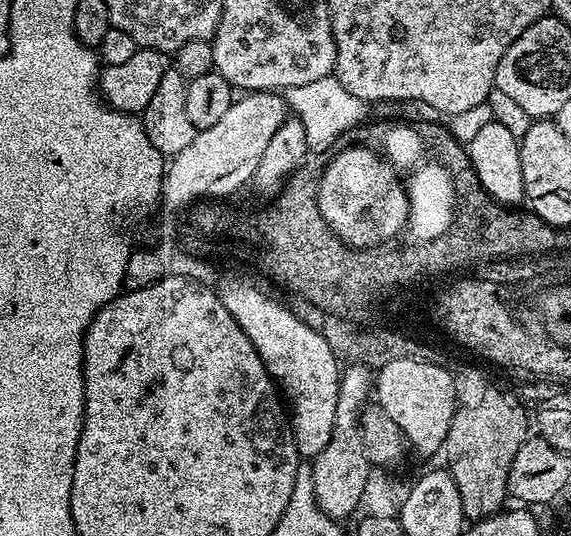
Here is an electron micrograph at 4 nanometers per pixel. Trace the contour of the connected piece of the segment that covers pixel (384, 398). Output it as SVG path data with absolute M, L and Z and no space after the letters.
M401 359L388 361L388 365L377 368L376 371L376 403L392 417L392 421L396 421L405 435L405 442L411 448L414 446L422 455L434 455L437 451L439 454L443 450L456 410L453 374L444 368L442 363L432 363L428 359Z

